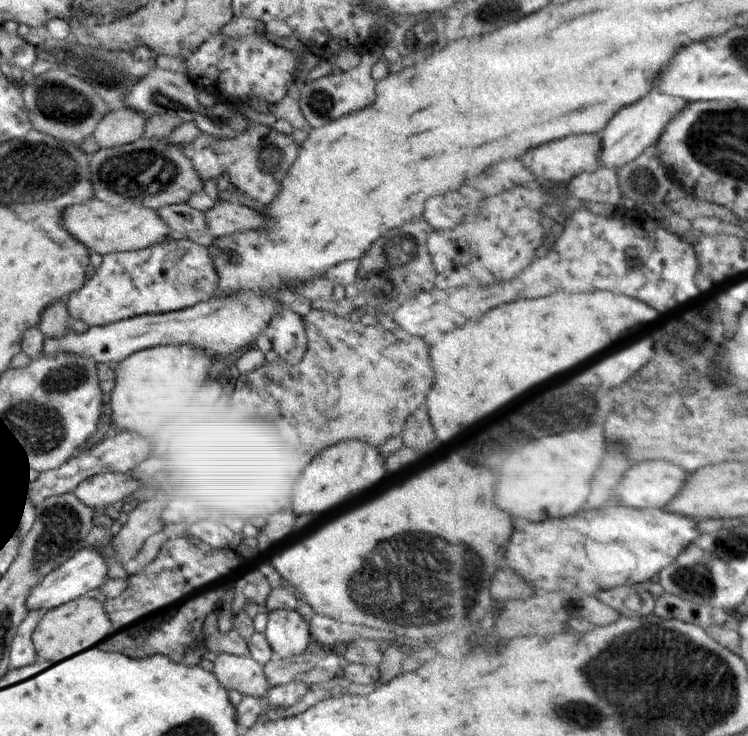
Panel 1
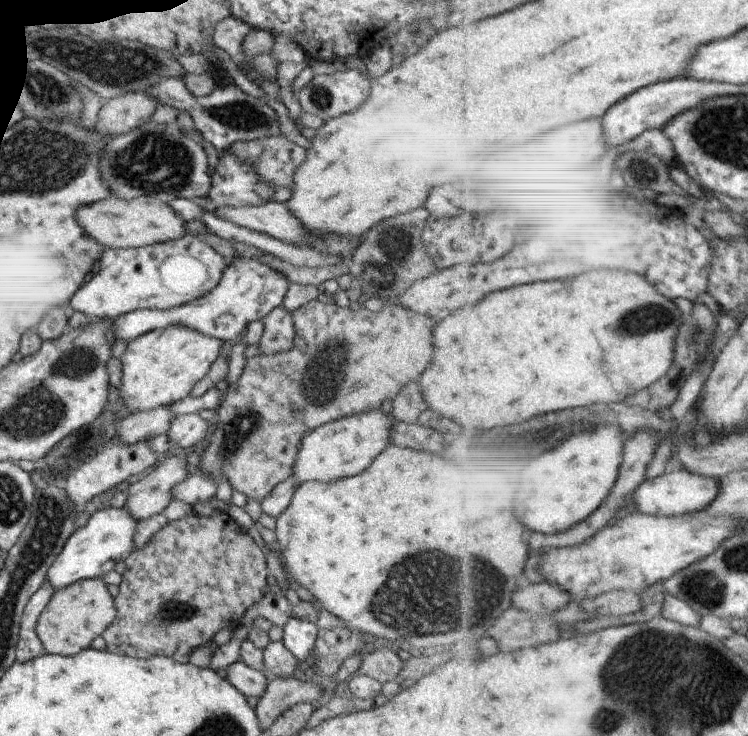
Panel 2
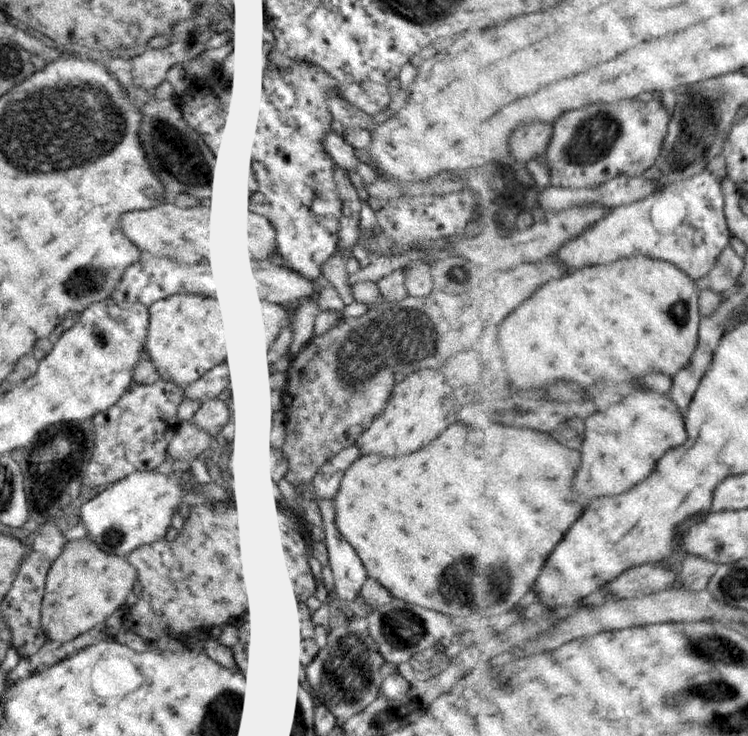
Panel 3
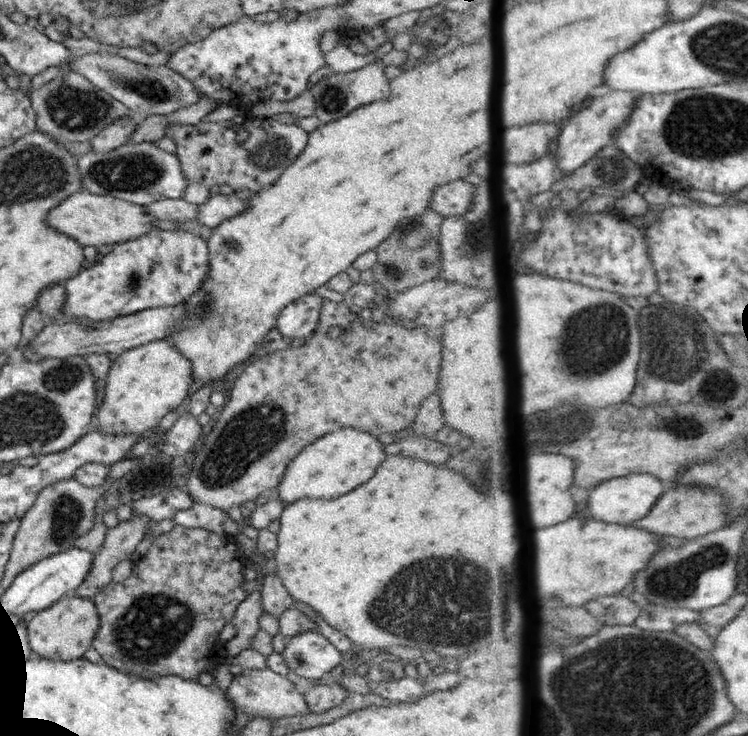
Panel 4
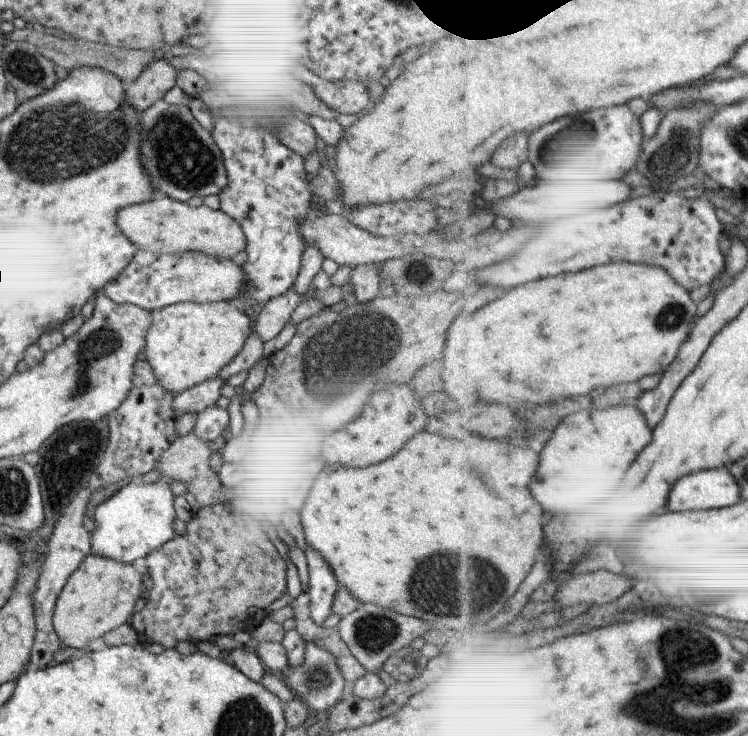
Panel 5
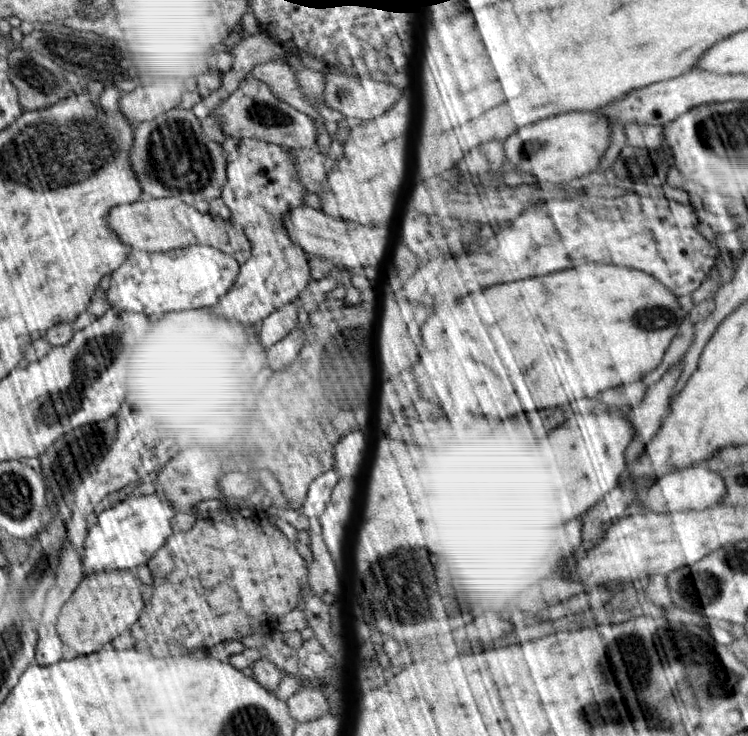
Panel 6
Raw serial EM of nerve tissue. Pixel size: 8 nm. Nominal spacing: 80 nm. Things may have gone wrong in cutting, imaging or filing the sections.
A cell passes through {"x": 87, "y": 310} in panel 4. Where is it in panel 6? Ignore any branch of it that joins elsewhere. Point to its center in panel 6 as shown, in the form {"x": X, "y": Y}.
{"x": 152, "y": 284}

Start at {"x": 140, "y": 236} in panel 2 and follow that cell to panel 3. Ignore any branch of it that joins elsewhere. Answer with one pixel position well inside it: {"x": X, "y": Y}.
{"x": 194, "y": 235}

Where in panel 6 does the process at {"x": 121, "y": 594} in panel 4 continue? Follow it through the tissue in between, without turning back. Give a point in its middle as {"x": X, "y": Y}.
{"x": 230, "y": 577}

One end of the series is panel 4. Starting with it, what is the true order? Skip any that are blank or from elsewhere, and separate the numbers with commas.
4, 1, 2, 6, 5, 3

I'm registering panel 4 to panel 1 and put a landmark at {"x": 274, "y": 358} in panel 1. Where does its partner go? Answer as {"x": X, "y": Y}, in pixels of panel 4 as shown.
{"x": 280, "y": 345}

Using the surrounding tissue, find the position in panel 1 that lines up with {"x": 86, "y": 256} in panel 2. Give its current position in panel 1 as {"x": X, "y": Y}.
{"x": 89, "y": 262}

